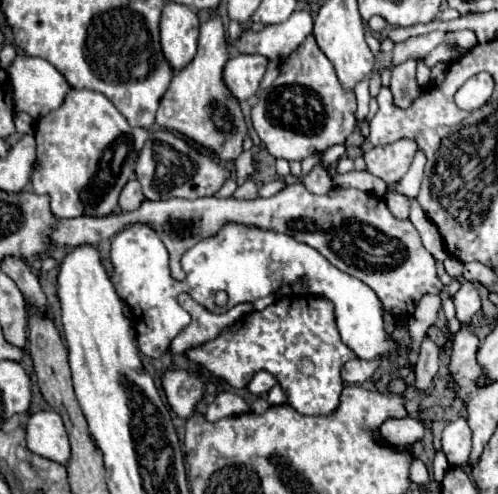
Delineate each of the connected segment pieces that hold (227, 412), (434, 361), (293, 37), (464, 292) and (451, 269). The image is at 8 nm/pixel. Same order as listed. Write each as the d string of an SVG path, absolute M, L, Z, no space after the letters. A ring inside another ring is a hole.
M218 392L214 402L208 406L204 418L208 422L216 422L220 418L238 416L238 414L244 414L244 412L250 412L250 406L240 396L236 396L232 392Z
M424 338L422 348L420 348L420 356L418 356L418 364L414 368L414 374L416 374L414 386L418 392L430 390L432 378L438 372L438 352L440 352L438 346L430 338Z
M296 10L286 22L274 24L274 26L264 26L260 32L252 32L252 30L246 28L242 32L240 40L236 44L232 44L232 48L234 48L234 54L262 54L262 56L270 58L272 62L282 62L310 34L312 34L312 16L310 16L310 12L308 10Z
M462 282L462 288L454 296L454 304L456 304L456 316L458 316L460 324L466 328L470 318L476 312L480 312L480 294L478 294L478 288L472 282Z
M450 255L448 258L443 262L445 271L450 274L453 278L460 277L463 273L463 264L457 258Z

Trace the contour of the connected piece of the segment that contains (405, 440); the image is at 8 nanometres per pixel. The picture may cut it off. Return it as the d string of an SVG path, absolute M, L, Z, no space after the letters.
M390 418L380 426L382 436L392 442L392 444L414 444L416 440L420 440L424 436L424 428L420 424L420 420L414 418Z

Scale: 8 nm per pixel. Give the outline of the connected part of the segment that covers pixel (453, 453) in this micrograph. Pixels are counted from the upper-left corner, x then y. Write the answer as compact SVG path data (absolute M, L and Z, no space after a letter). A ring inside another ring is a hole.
M458 418L446 424L442 432L442 452L446 454L448 462L452 466L466 464L470 456L470 448L472 448L472 430L466 418Z

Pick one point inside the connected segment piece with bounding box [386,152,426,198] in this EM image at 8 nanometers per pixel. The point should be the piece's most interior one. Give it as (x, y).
(410, 184)

